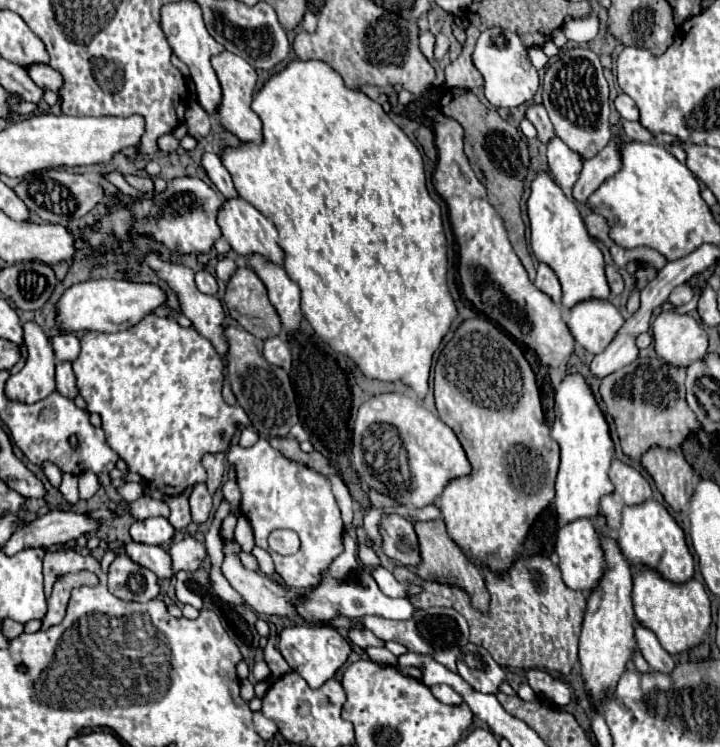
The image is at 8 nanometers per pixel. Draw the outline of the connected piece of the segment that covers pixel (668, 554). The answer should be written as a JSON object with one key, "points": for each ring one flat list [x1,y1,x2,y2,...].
{"points":[[647,499,639,505,627,505,623,509,623,521,617,531,617,541,623,555,631,561,631,565,643,563,655,571,659,571,665,579,673,583,685,583,693,577,695,561,687,547,685,533,667,511,667,507,655,499]]}

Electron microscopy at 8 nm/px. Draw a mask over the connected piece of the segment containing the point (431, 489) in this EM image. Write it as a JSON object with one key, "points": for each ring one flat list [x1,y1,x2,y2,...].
{"points":[[401,393,373,395,359,407,351,453,353,467,365,487,391,495,401,505,425,507,435,503,451,479,471,473,455,431,427,411,421,401]]}

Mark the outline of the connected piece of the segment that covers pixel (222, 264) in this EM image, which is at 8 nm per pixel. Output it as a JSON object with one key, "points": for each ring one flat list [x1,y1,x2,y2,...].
{"points":[[223,257,223,259,217,263,217,277,219,277,221,281,227,281,233,273,235,273,235,263,233,263,233,259]]}

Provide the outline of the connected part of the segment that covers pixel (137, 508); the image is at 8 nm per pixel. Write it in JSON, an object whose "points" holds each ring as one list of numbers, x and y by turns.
{"points":[[141,495,139,499,135,499,135,501,131,501,131,503,127,505,127,513,129,513,131,517,135,517,137,521,143,521,143,519,151,517,151,513,149,513,149,503,151,503,151,501,155,501,155,499,151,499,149,495]]}

